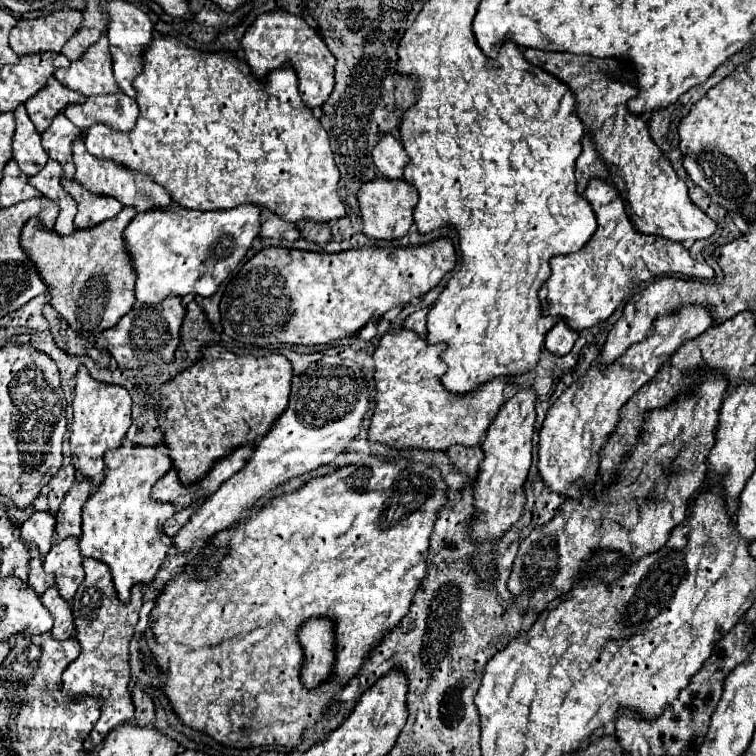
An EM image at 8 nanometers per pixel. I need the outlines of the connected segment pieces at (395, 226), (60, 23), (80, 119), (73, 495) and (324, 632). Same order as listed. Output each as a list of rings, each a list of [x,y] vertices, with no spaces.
[[[374,178],[374,180],[368,180],[360,186],[358,190],[358,204],[360,204],[360,212],[362,212],[362,220],[364,220],[364,234],[368,238],[376,238],[376,240],[382,240],[382,238],[402,238],[414,218],[412,218],[412,210],[418,202],[418,190],[406,182],[404,178]]]
[[[70,6],[40,18],[20,20],[10,30],[10,48],[18,56],[38,50],[60,52],[60,46],[76,32],[76,26],[80,26],[80,12]]]
[[[124,92],[100,94],[88,96],[82,104],[68,104],[64,114],[80,130],[96,122],[104,122],[116,130],[130,130],[138,118],[138,104]]]
[[[78,476],[70,492],[64,496],[60,510],[56,512],[56,534],[58,538],[68,538],[68,536],[80,536],[82,534],[82,506],[86,498],[94,492],[92,480]]]
[[[316,618],[304,622],[298,632],[298,640],[304,650],[302,682],[306,686],[318,686],[324,682],[334,666],[334,630],[328,618]]]

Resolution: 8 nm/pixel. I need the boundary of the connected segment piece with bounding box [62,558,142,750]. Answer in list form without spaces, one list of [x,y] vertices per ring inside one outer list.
[[[84,558],[84,580],[78,586],[78,592],[72,600],[72,612],[74,612],[74,624],[76,624],[76,638],[80,640],[80,656],[64,670],[62,678],[62,690],[68,698],[92,694],[102,696],[104,706],[100,720],[92,728],[88,736],[88,744],[84,748],[94,750],[110,730],[114,730],[118,724],[128,722],[134,718],[134,706],[132,706],[132,694],[128,690],[130,684],[130,640],[134,636],[134,628],[138,622],[138,610],[142,606],[142,588],[136,584],[132,588],[130,602],[118,600],[118,594],[114,590],[110,568],[96,560],[96,558]]]

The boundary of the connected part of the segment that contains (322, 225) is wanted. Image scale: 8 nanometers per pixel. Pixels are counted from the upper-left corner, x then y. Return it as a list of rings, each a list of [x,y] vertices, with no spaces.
[[[300,220],[296,224],[302,232],[304,238],[312,240],[312,242],[318,242],[318,244],[326,244],[330,238],[332,238],[332,230],[330,230],[330,224],[326,222],[316,222],[316,220]]]

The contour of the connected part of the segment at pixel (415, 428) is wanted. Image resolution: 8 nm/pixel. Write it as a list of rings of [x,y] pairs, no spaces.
[[[414,330],[386,332],[374,350],[376,362],[376,410],[370,424],[370,440],[386,442],[394,448],[446,450],[452,444],[474,446],[482,442],[496,410],[504,404],[504,388],[510,378],[494,378],[468,394],[448,392],[440,378],[446,364],[440,354],[446,344],[430,344]]]

